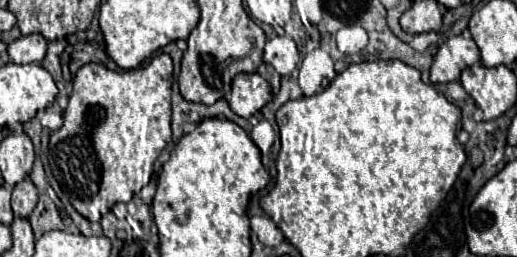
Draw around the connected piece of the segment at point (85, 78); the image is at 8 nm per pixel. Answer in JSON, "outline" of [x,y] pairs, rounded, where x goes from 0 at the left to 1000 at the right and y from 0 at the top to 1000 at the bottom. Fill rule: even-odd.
{"outline":[[[308,210],[284,257],[273,257],[273,265],[261,265],[261,272],[230,272],[230,280],[222,280],[222,272],[207,272],[195,249],[168,249],[161,265],[153,265],[153,280],[145,288],[141,366],[133,374],[133,412],[122,436],[122,467],[126,475],[122,475],[122,490],[114,506],[99,514],[99,545],[95,545],[95,638],[99,638],[103,685],[110,693],[114,724],[130,755],[137,802],[157,840],[164,840],[172,864],[191,864],[191,848],[199,833],[207,833],[219,794],[226,794],[226,786],[250,786],[261,755],[290,708],[300,623],[315,591],[315,576],[323,568],[323,553],[331,545],[331,311],[335,311],[335,241],[331,241],[331,226],[323,210]]]}

